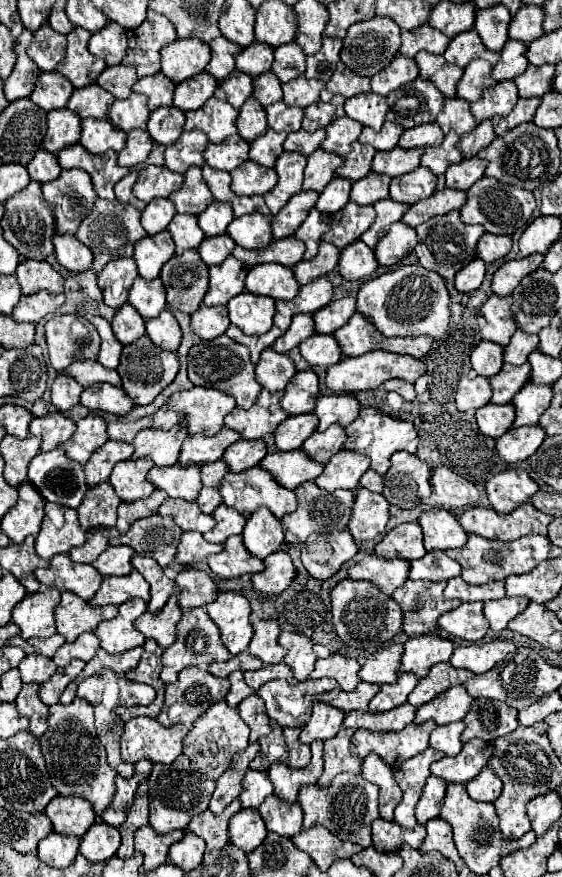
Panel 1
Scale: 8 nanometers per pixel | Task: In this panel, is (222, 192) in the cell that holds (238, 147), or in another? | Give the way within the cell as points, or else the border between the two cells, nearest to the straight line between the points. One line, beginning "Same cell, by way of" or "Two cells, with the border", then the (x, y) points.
Two cells, with the border (206, 164), (208, 164), (208, 166), (217, 168), (218, 170), (223, 170), (230, 173)

